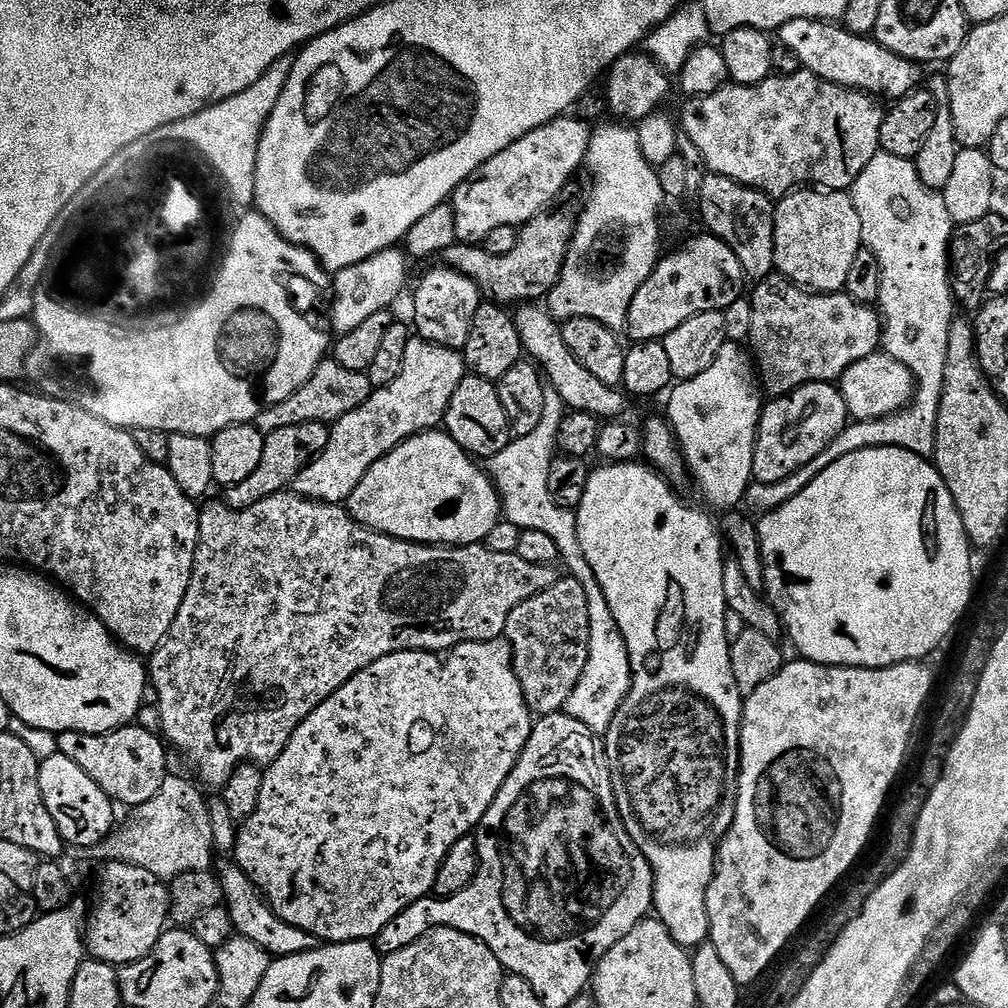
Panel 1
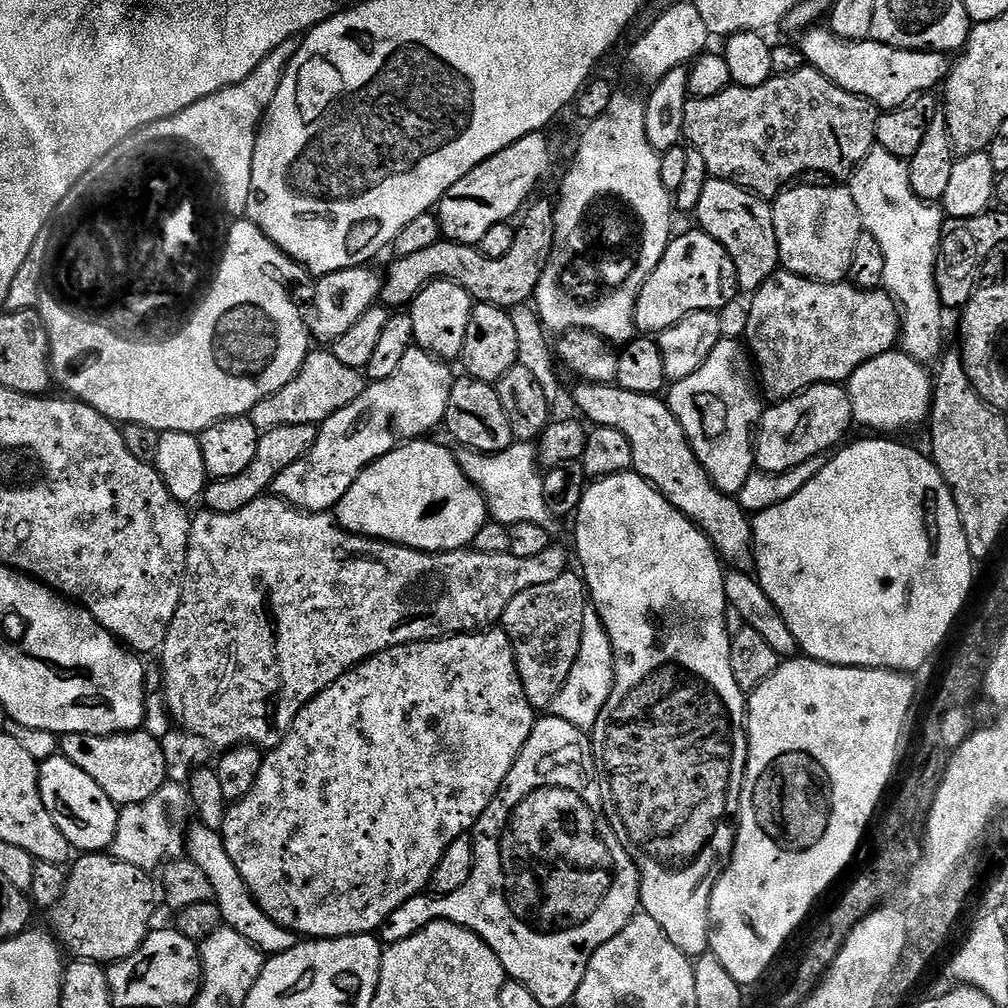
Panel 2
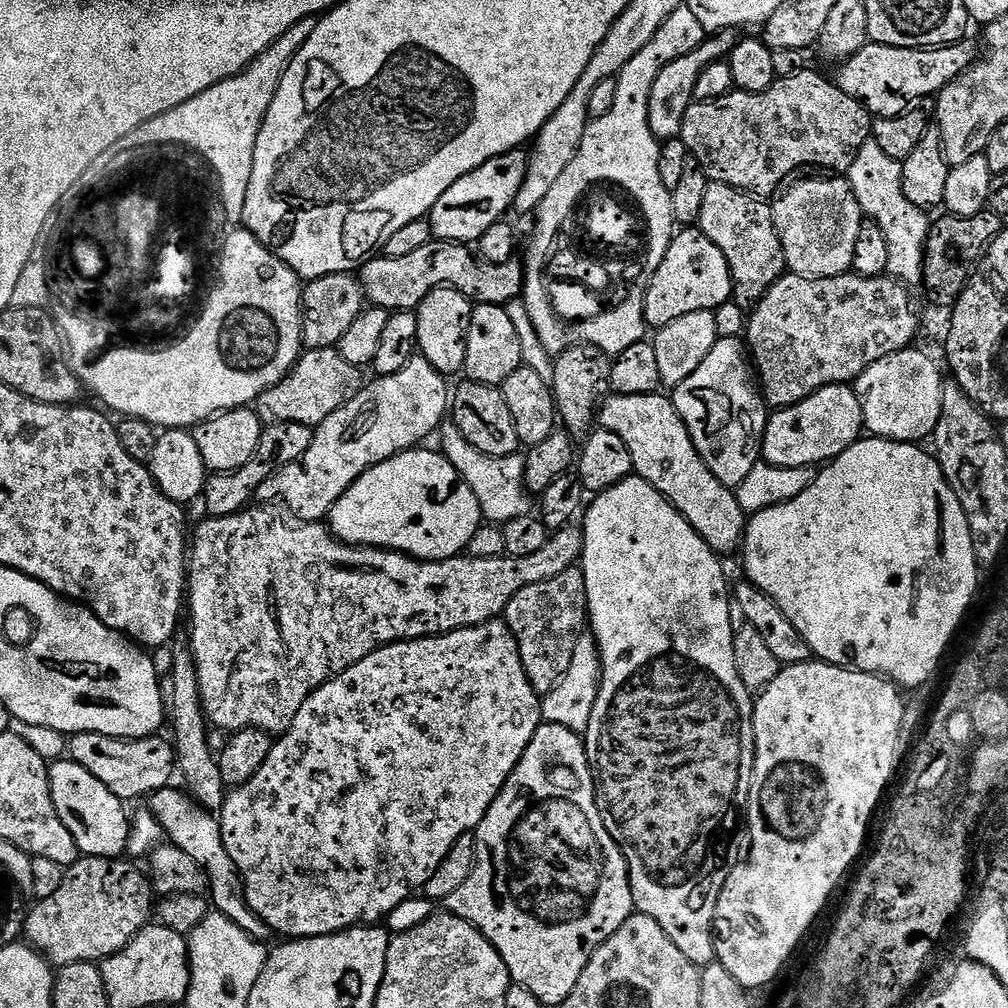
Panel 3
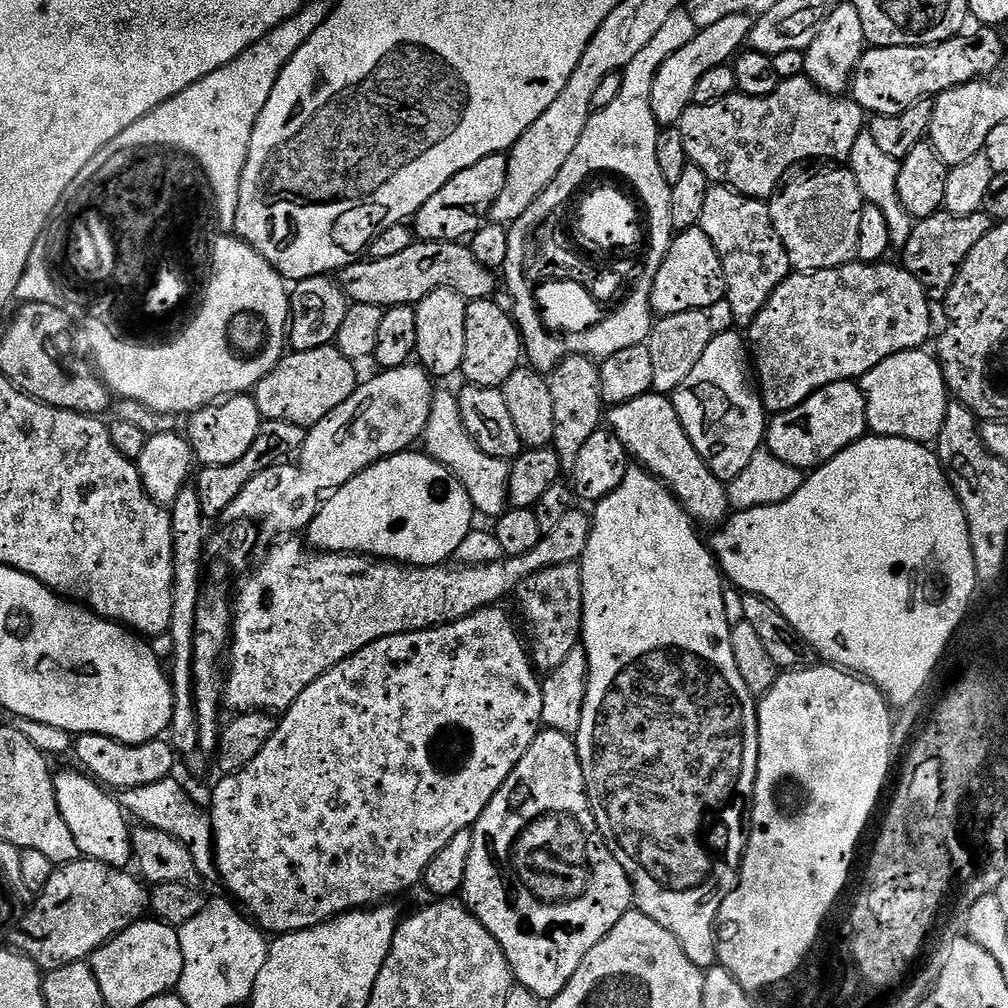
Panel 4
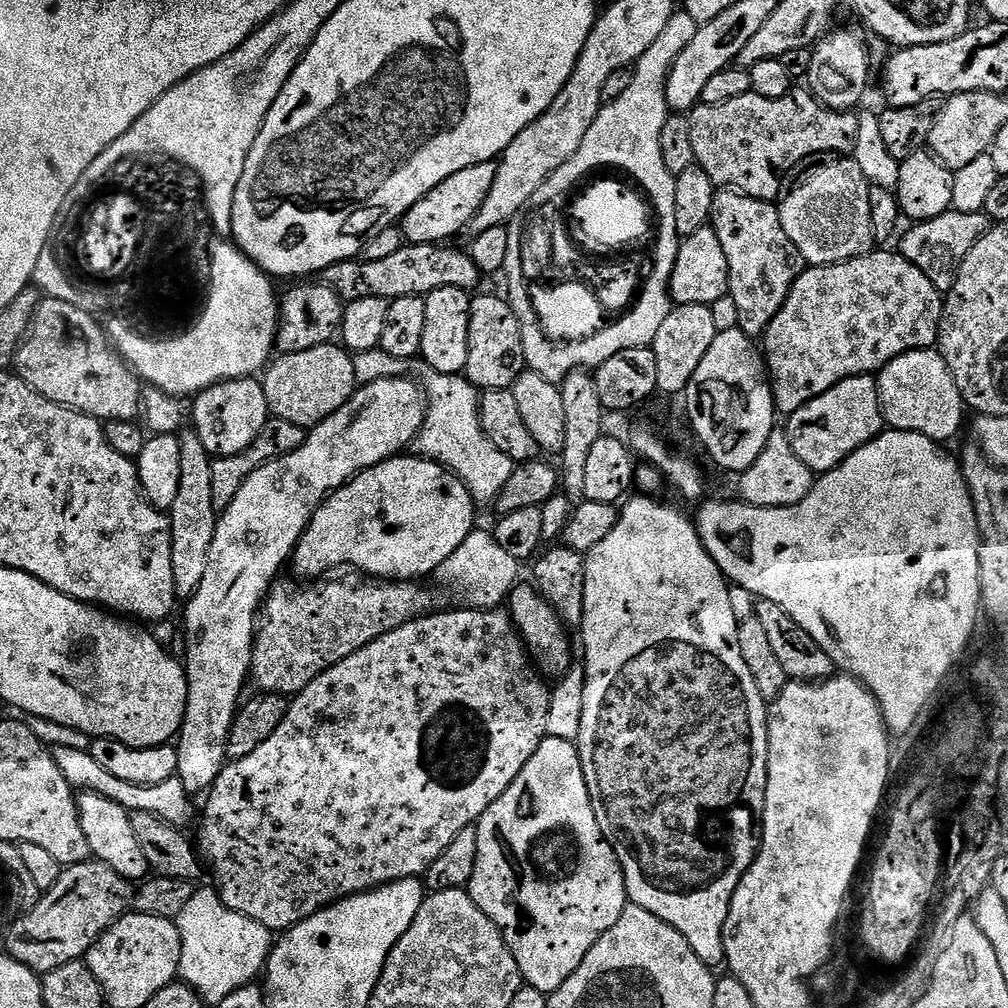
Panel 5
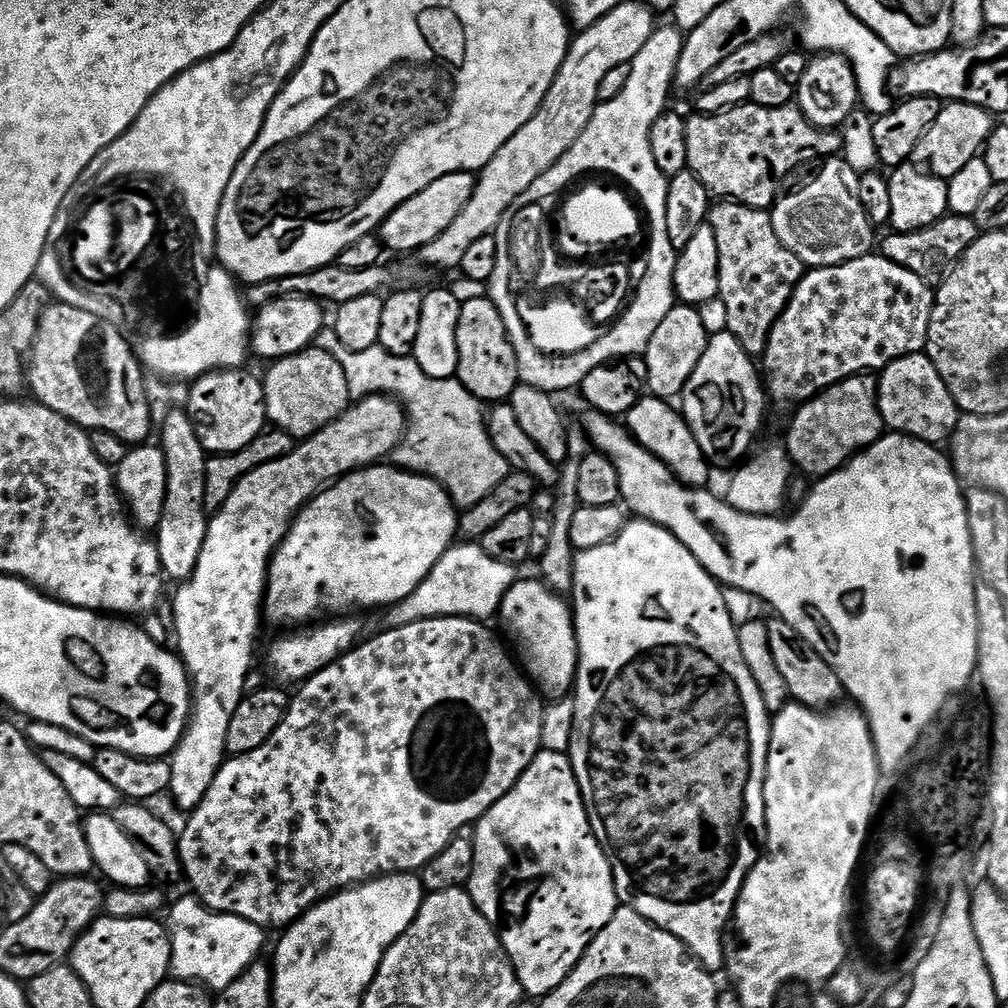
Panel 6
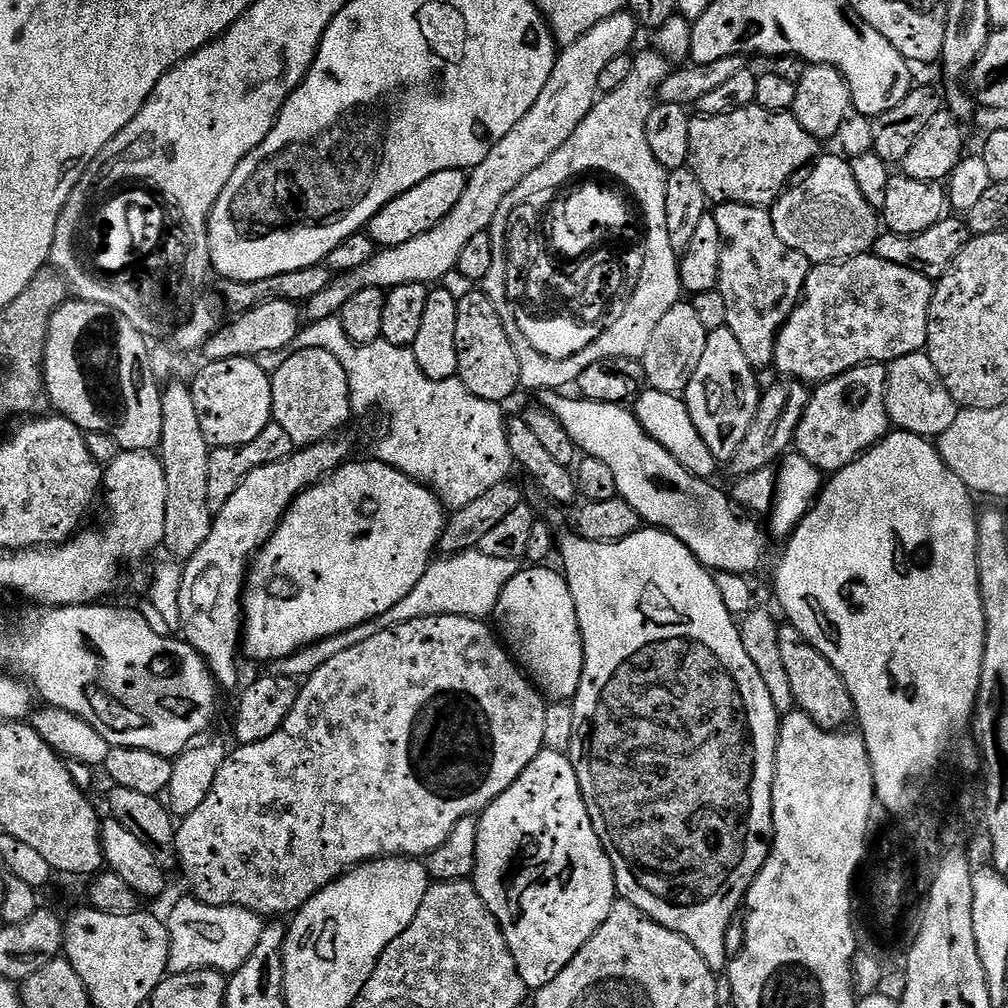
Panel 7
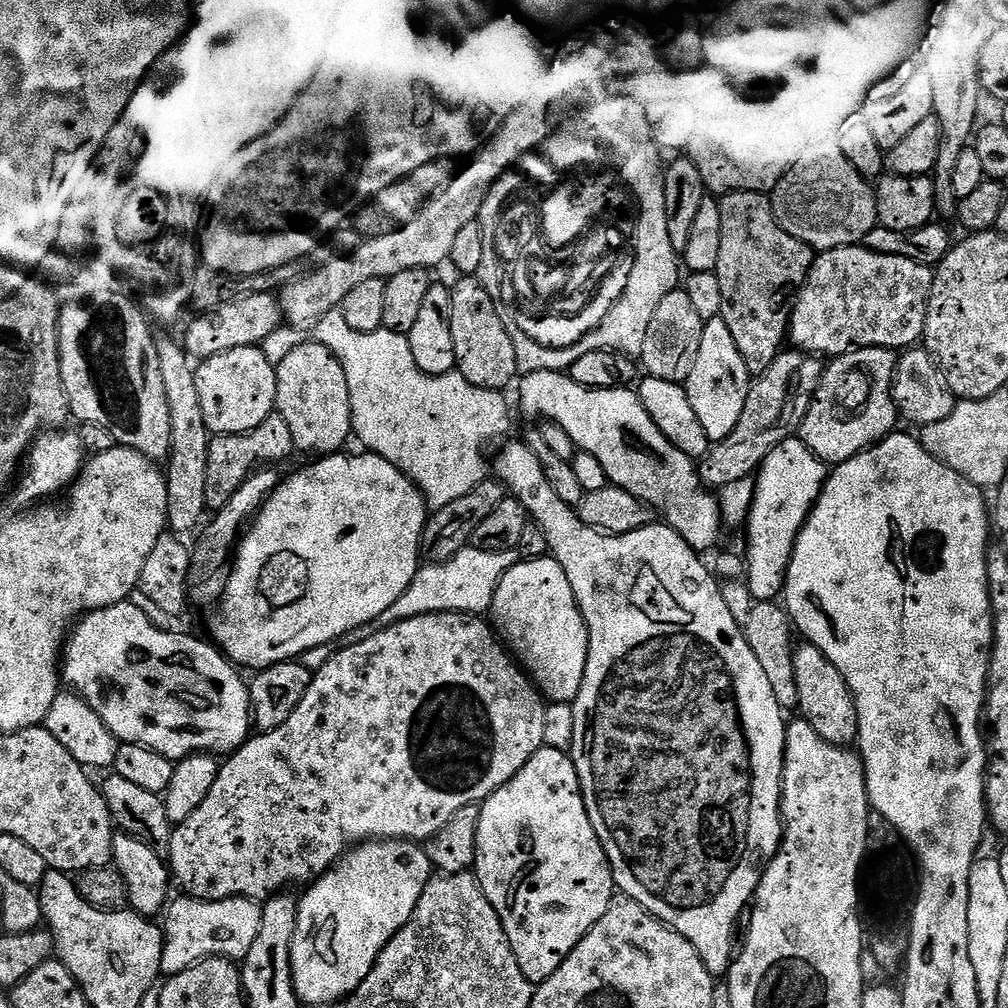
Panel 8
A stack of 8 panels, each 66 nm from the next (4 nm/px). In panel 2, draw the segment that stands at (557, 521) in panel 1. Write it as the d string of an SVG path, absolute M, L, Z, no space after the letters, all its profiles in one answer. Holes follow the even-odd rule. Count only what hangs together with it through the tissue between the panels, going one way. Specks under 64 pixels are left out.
M513 442L501 452L475 452L472 448L460 448L456 461L478 488L488 504L488 515L495 523L511 526L518 522L534 522L548 528L553 523L552 511L546 506L542 465L538 459L538 448L532 442ZM590 610L582 622L582 646L578 650L578 658L574 662L574 670L570 670L570 678L562 686L562 690L554 698L551 715L562 718L562 722L570 722L570 726L581 728L583 732L591 733L593 726L598 722L598 714L606 706L616 681L616 655L600 621L600 615Z

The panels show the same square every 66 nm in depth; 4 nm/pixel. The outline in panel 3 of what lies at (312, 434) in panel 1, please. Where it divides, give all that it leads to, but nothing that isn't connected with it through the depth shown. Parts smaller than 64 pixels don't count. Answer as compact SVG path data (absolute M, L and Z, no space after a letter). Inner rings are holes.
M270 424L265 427L262 438L258 442L258 450L254 450L254 458L246 462L246 466L240 466L233 472L217 472L209 475L204 482L204 494L202 505L209 517L235 516L243 513L248 503L256 500L256 491L266 478L270 478L287 464L293 464L296 460L310 450L313 429L306 424Z

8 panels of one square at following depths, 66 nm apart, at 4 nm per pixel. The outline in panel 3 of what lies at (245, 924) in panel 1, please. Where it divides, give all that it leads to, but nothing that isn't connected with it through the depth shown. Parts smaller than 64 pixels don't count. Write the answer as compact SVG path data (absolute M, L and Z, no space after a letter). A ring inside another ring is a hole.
M176 786L163 788L150 798L150 809L154 818L161 824L163 835L206 874L207 895L215 911L230 918L234 926L242 926L242 930L246 930L246 934L250 934L255 940L268 942L268 939L273 939L274 934L268 929L266 922L262 922L262 918L258 918L258 914L250 910L244 893L244 883L240 880L240 872L226 854L226 842L222 842L219 819L213 813L206 811L194 797L188 795L187 791L177 788Z

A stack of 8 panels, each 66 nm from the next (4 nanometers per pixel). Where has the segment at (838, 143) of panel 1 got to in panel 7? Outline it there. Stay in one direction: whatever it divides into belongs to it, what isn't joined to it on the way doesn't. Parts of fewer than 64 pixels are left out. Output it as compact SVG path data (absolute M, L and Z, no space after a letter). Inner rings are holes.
M751 107L734 110L721 116L697 115L690 119L690 154L687 167L702 182L702 190L713 205L755 204L771 206L789 187L792 175L799 168L807 169L817 159L818 141L798 122L791 112L771 112L765 108Z

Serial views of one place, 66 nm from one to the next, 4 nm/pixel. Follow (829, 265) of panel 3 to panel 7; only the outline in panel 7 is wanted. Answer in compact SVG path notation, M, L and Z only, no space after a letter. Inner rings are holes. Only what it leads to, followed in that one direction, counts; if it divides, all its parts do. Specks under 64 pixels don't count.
M843 155L823 156L811 165L809 176L797 188L789 187L770 208L778 238L786 246L806 254L813 265L871 253L882 228L877 209L862 198L862 190L854 182L851 163Z

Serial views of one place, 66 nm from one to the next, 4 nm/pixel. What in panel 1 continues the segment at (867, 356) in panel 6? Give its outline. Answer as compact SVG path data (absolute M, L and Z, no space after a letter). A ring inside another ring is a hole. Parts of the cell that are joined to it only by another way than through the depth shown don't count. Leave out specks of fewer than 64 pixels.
M783 278L762 280L755 287L750 292L754 318L747 343L752 344L758 380L769 397L785 396L807 384L839 381L854 362L877 355L882 317L875 307L854 302L845 291L813 294Z

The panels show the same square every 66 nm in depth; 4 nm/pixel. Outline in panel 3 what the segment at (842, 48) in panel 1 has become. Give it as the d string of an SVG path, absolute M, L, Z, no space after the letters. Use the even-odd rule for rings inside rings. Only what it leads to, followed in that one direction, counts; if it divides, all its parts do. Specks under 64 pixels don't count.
M965 38L956 44L945 44L943 48L899 48L870 42L837 67L840 69L834 75L834 82L850 94L850 98L864 105L873 117L897 116L921 100L935 97L976 63L978 52L970 40Z

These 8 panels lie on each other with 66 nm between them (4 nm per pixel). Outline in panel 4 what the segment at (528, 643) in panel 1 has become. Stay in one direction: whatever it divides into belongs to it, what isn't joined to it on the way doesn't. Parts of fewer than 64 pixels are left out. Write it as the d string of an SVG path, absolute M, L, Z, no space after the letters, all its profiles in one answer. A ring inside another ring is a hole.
M579 563L550 566L528 576L520 583L514 593L514 600L520 603L520 612L528 623L528 632L532 635L530 640L530 659L541 673L547 674L558 670L570 650L574 650L581 643L584 631L584 591L582 590L582 574Z

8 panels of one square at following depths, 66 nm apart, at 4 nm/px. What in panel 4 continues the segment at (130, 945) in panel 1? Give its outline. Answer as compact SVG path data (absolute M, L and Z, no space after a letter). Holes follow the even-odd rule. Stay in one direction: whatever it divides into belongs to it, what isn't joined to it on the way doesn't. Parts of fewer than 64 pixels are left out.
M87 858L57 867L43 892L32 900L32 909L21 918L16 933L15 928L11 933L15 951L29 956L45 973L79 960L87 961L122 930L145 919L149 911L149 889L130 873Z

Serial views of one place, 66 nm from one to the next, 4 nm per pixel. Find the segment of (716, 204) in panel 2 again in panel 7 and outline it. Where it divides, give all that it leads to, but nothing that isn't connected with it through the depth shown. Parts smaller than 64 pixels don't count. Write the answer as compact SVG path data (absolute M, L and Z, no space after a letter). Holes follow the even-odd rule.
M722 204L715 209L718 230L720 231L720 283L718 290L726 298L726 326L738 338L746 362L757 370L771 369L776 359L776 336L780 327L790 318L790 314L804 295L804 284L808 280L810 261L806 254L786 246L774 230L771 211L755 204Z

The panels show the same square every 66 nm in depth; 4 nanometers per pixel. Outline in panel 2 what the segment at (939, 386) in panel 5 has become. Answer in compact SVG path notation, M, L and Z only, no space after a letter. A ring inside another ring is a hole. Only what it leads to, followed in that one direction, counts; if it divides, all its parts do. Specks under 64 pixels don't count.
M893 350L878 358L870 358L846 381L848 397L852 403L852 419L864 428L873 428L876 434L900 434L903 428L912 428L929 419L932 410L933 377L925 365L919 364L902 350Z

